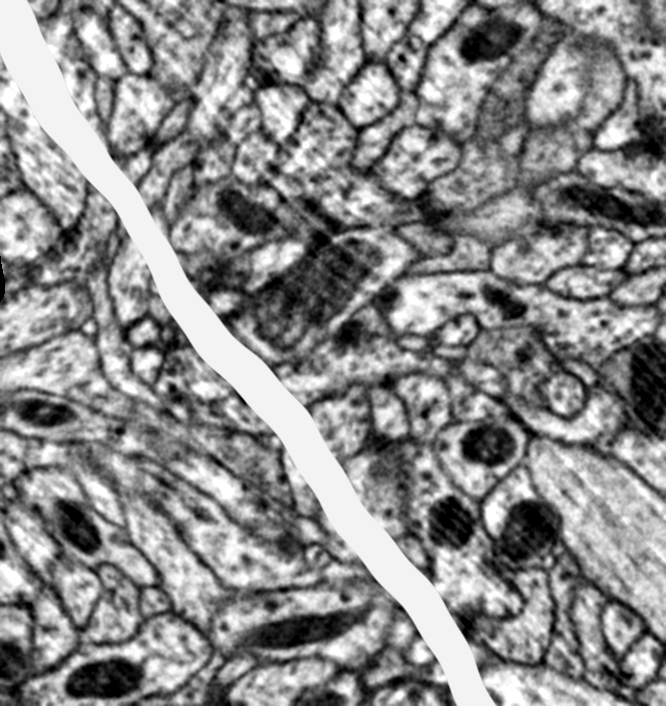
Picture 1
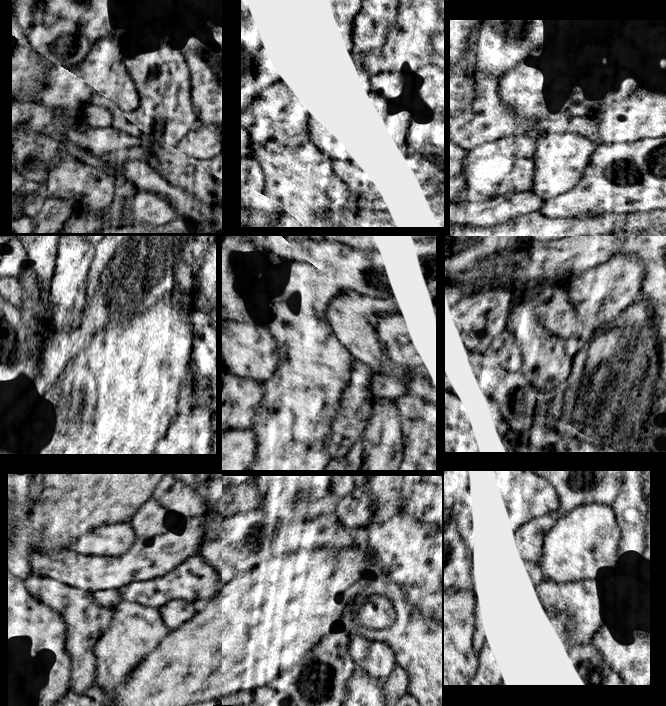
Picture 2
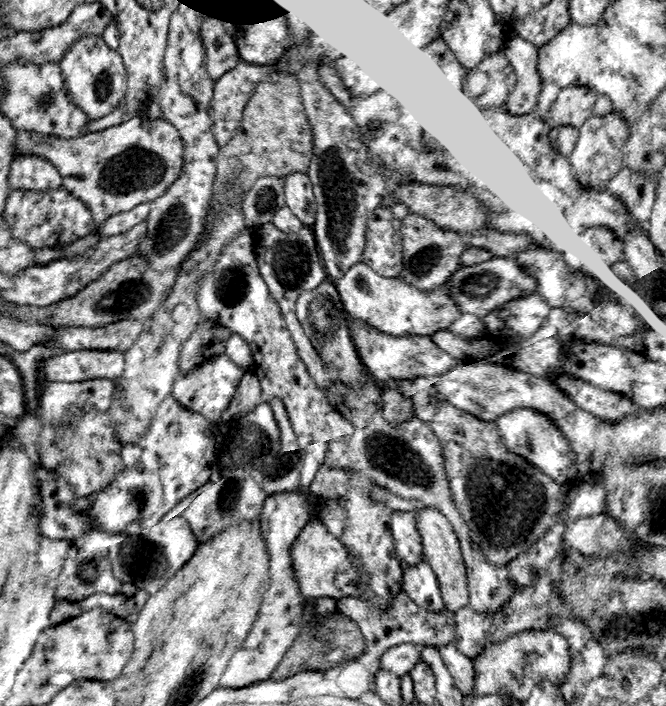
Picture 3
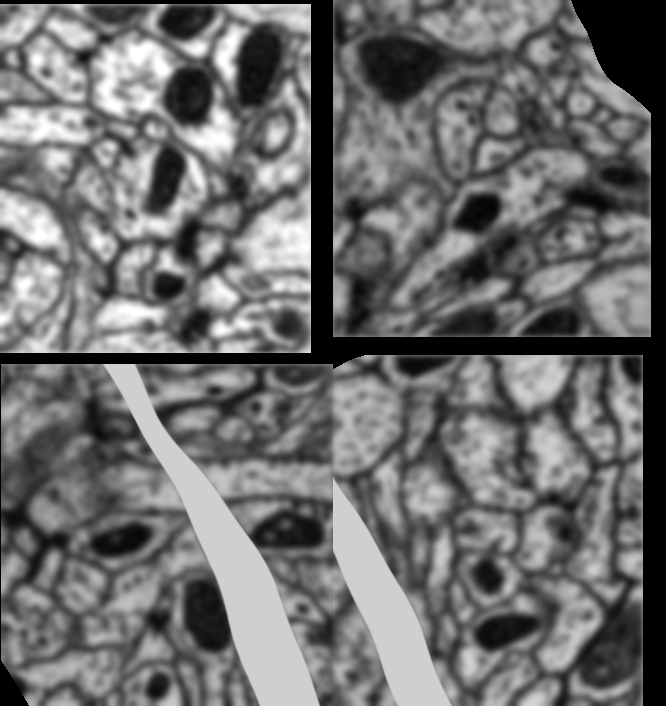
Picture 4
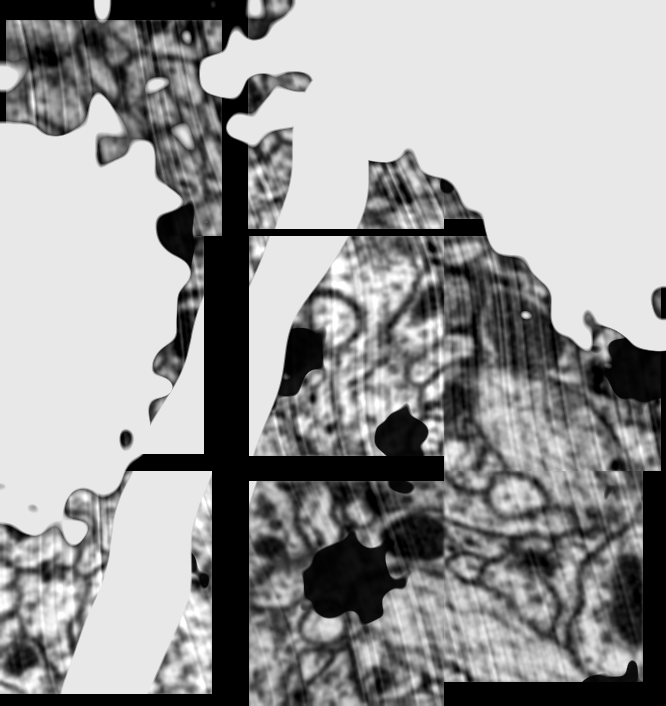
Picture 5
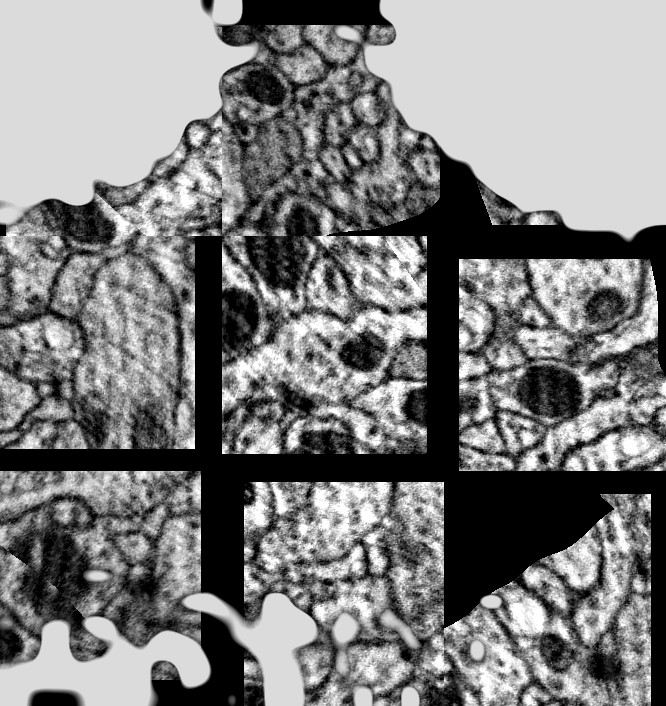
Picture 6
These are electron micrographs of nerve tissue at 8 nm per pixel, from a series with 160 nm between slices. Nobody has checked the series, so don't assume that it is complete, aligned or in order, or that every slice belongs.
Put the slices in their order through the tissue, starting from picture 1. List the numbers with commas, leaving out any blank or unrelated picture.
1, 4, 3, 6, 5, 2

